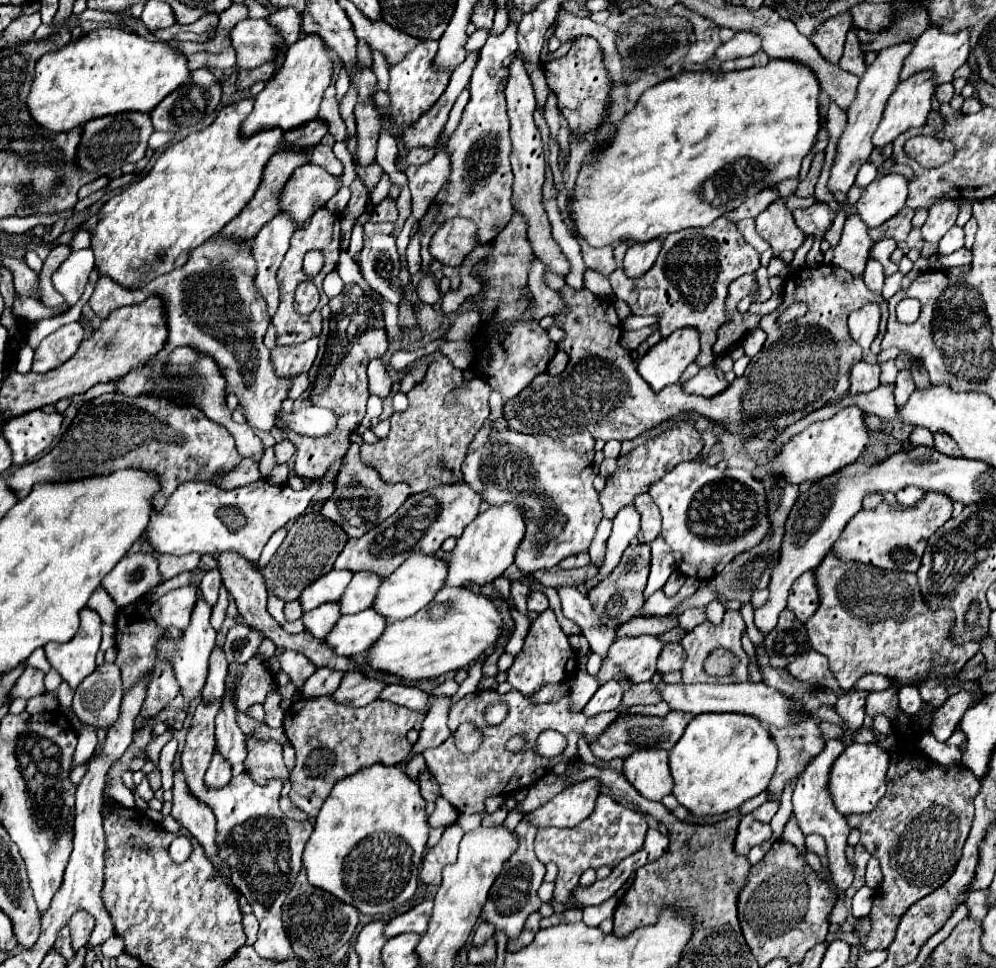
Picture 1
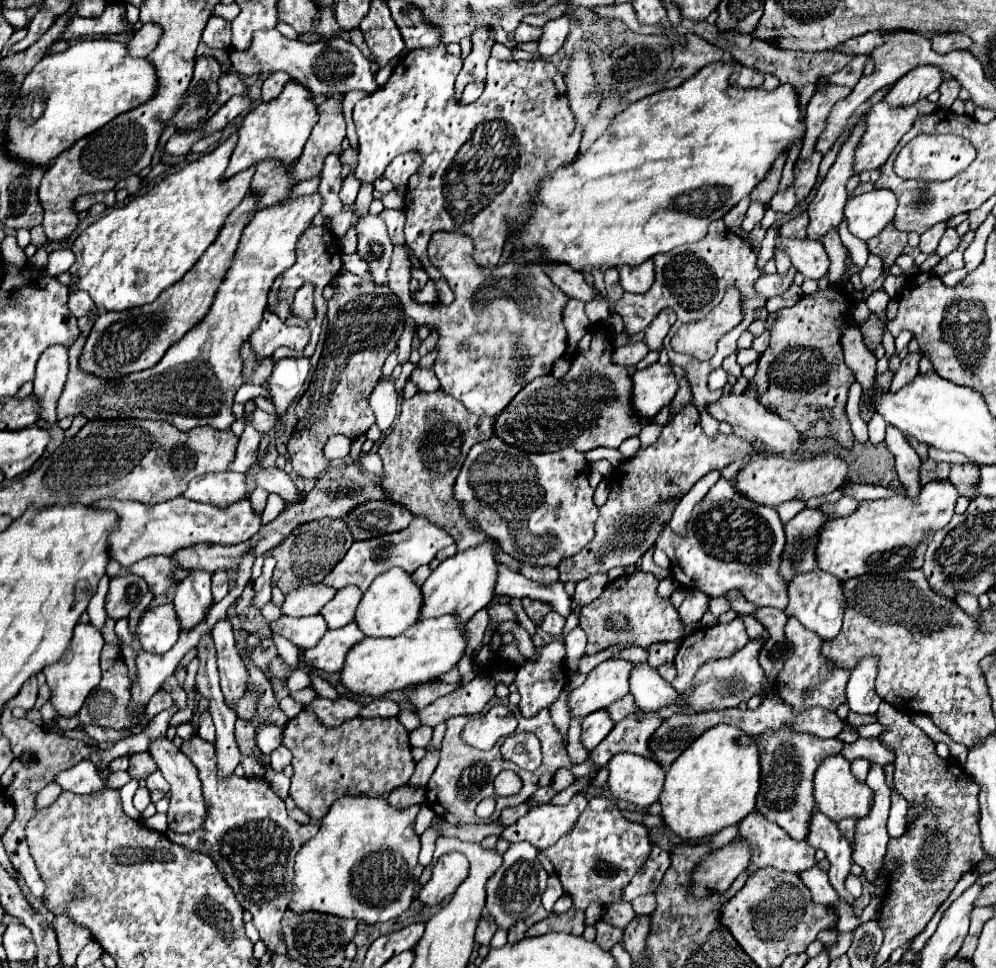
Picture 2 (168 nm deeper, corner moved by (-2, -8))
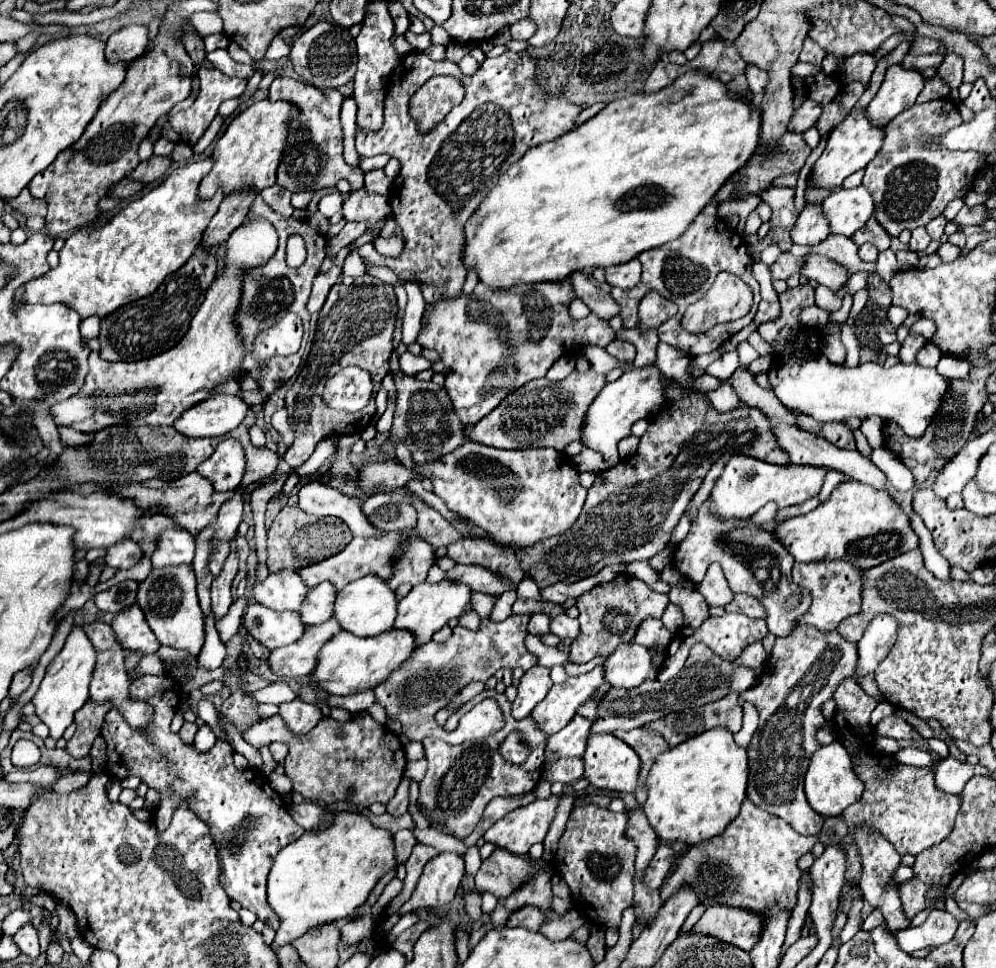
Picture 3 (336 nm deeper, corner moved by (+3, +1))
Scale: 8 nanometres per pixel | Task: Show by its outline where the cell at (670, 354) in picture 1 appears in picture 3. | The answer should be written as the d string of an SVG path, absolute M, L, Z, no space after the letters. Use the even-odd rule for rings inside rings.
M657 365L647 367L631 367L625 371L617 381L607 383L601 393L591 403L587 415L585 415L585 427L581 443L585 443L589 449L595 449L603 453L611 461L619 461L617 443L629 435L629 429L639 419L653 419L653 415L659 413L661 405L665 403L663 391L661 391L661 371Z

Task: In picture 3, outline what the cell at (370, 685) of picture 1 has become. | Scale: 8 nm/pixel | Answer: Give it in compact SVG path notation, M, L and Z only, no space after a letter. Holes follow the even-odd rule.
M299 697L279 705L279 715L293 733L307 733L319 723L319 719L323 719L323 713L317 705L309 705Z

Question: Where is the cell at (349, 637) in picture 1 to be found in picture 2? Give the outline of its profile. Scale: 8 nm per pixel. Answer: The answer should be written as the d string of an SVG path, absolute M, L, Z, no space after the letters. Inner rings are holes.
M348 624L338 630L328 630L314 648L308 648L300 656L300 664L322 672L340 672L348 648L360 642L364 634L356 624Z

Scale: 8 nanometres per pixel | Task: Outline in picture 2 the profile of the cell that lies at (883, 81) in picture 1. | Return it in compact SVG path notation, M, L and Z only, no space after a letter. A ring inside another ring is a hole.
M864 118L860 120L860 124L854 128L852 136L850 136L850 138L846 140L846 144L842 146L842 150L840 150L840 154L838 154L838 160L834 162L834 166L832 166L830 172L826 174L824 182L820 184L820 188L818 188L818 192L816 192L816 196L814 196L814 200L810 202L810 206L808 206L810 222L808 222L808 228L806 228L806 232L808 232L806 238L808 238L808 240L822 240L832 228L838 228L838 226L840 226L840 222L842 222L842 218L844 218L842 210L844 210L844 204L846 204L846 200L848 200L846 182L848 182L848 178L852 176L852 152L856 150L856 140L860 140L862 132L864 132Z

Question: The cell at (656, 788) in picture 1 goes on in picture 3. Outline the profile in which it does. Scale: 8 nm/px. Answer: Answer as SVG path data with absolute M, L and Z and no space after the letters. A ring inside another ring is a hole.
M609 733L591 735L587 741L587 749L583 753L583 761L585 761L583 777L587 777L593 787L607 789L607 791L619 791L619 793L633 793L637 789L639 755L631 751L631 747L627 747L627 743L623 743L615 735L609 735Z

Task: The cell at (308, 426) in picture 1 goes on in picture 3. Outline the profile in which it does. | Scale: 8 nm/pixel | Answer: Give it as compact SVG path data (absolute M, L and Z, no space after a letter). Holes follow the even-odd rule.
M215 395L185 411L175 427L187 437L219 437L235 429L247 413L249 405L241 397Z

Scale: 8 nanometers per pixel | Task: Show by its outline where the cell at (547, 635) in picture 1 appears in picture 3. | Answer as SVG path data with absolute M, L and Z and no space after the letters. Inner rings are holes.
M535 665L531 669L527 669L519 681L519 693L517 699L513 701L513 709L511 715L515 719L525 719L533 707L545 699L547 691L553 687L553 681L549 677L549 669Z

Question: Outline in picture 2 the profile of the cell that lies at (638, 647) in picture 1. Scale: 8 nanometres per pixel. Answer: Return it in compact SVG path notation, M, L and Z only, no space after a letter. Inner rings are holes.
M606 660L596 666L586 676L586 682L568 694L572 718L584 718L628 694L628 672L634 666L626 660Z

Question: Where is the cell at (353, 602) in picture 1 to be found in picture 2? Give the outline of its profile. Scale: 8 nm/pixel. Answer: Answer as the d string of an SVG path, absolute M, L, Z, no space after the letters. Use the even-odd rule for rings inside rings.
M342 588L336 592L336 596L320 610L320 614L324 616L326 624L330 630L334 628L342 628L350 622L354 622L354 612L356 612L356 604L360 602L362 592L358 588Z

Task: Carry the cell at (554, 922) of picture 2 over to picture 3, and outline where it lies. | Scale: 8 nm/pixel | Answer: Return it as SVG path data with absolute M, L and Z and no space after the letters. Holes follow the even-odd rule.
M525 905L509 917L507 927L525 927L529 931L539 931L541 925L545 923L545 919L547 919L545 911L541 911L539 907L533 907L533 905Z

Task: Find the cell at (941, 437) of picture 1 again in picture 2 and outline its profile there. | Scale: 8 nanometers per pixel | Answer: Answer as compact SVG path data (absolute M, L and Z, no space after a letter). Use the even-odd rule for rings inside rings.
M952 464L950 480L956 484L960 496L974 500L976 498L976 484L980 482L980 470L974 464Z

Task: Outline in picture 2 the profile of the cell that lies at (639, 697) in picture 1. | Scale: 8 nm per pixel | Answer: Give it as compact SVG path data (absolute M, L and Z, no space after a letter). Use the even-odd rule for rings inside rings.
M626 694L624 698L620 698L620 700L616 700L614 704L608 706L608 714L610 714L614 724L628 718L632 712L638 712L638 708L636 708L636 704L632 700L632 694Z

